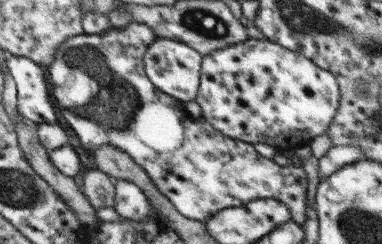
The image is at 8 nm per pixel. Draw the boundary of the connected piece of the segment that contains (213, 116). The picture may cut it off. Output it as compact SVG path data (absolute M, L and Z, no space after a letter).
M249 38L202 55L196 97L202 118L214 130L234 140L267 144L278 152L294 152L326 134L340 99L340 89L331 72L267 39Z

